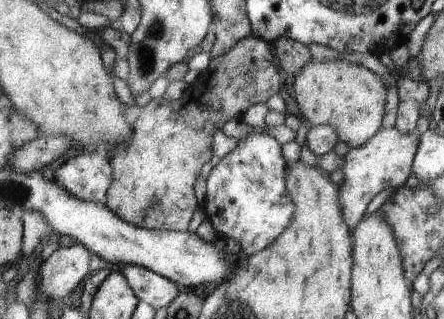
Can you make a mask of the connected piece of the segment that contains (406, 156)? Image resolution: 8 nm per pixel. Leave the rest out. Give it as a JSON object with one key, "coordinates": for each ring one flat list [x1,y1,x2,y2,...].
{"coordinates":[[395,126,381,128,380,132,362,148,351,148,345,154,346,164,342,166,344,181,340,186,340,204,350,230,366,218,366,208,386,188,398,189,405,186,412,176,413,162,420,146,420,137,402,134]]}

